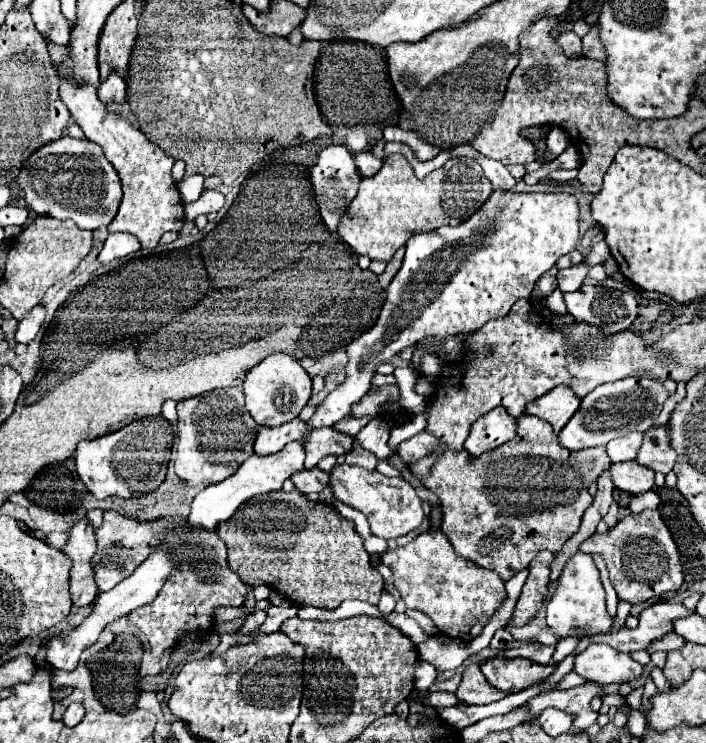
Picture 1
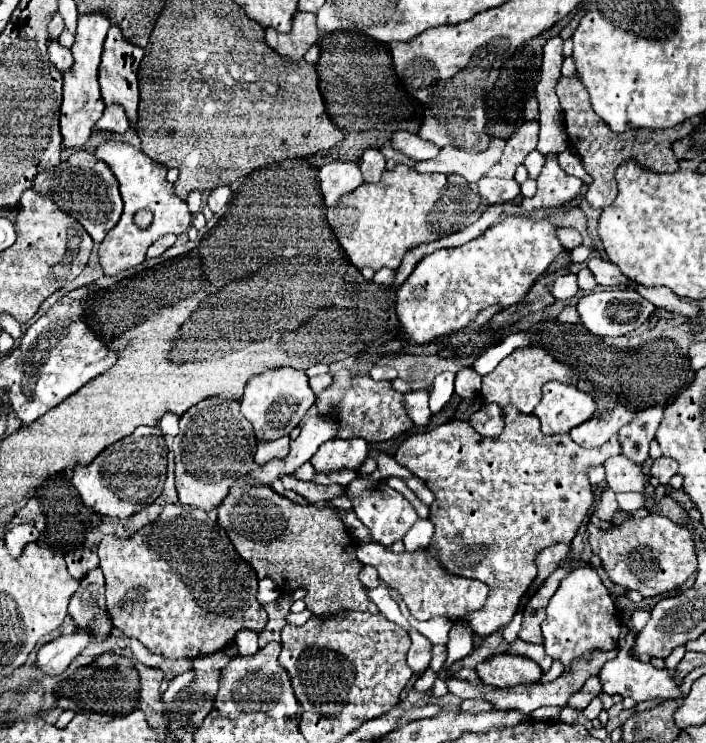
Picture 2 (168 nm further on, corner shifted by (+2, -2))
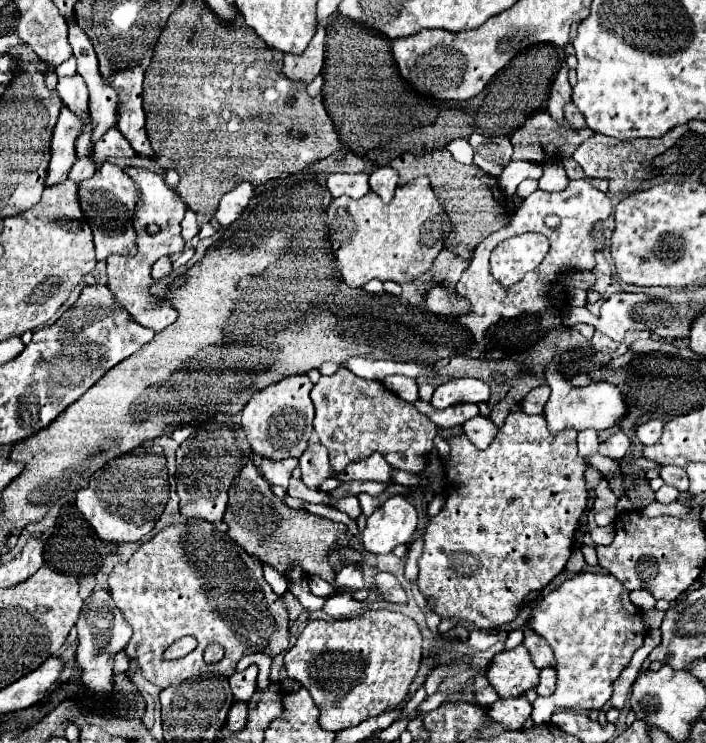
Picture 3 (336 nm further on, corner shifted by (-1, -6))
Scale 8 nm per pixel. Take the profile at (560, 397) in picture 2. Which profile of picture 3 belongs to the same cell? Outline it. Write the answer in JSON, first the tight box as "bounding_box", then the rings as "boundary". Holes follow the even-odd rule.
{"bounding_box":[545,364,625,434],"boundary":[[[551,364],[545,366],[545,378],[547,378],[547,384],[551,386],[551,396],[545,404],[545,420],[547,420],[551,434],[559,434],[563,430],[581,432],[587,428],[605,430],[605,428],[617,424],[625,416],[623,396],[613,384],[591,382],[589,386],[577,388],[573,384],[569,384],[569,380],[565,376],[555,372],[555,368]]]}

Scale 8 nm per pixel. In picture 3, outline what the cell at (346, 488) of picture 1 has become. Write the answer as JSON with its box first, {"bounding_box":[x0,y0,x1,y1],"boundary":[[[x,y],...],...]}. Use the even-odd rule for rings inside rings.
{"bounding_box":[361,496,417,554],"boundary":[[[403,496],[387,498],[367,518],[361,534],[363,546],[371,554],[389,554],[399,544],[409,544],[417,528],[417,512]]]}

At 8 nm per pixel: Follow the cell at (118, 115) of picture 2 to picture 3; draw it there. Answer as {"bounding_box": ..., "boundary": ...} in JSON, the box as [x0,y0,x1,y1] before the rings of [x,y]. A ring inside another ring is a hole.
{"bounding_box":[95,126,135,164],"boundary":[[[113,126],[109,128],[103,138],[95,144],[95,158],[97,158],[97,164],[105,162],[109,156],[133,156],[135,150],[131,148],[131,144],[127,142],[127,138]]]}

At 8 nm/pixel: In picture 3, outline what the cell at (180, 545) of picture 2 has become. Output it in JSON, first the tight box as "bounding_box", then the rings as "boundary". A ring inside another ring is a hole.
{"bounding_box":[109,520,289,688],"boundary":[[[187,520],[185,524],[171,524],[163,528],[149,542],[143,542],[125,564],[115,564],[113,572],[109,574],[109,592],[127,624],[133,628],[133,636],[125,648],[127,656],[137,660],[143,670],[143,676],[149,682],[157,684],[159,688],[179,684],[185,678],[203,672],[217,672],[231,676],[235,672],[235,664],[245,654],[265,652],[269,656],[277,656],[289,648],[287,610],[281,598],[265,582],[261,562],[251,558],[237,542],[233,542],[213,522]],[[183,636],[197,638],[199,646],[185,658],[165,660],[163,652]],[[215,642],[225,648],[225,656],[217,664],[207,664],[203,660],[203,650],[205,646]]]}

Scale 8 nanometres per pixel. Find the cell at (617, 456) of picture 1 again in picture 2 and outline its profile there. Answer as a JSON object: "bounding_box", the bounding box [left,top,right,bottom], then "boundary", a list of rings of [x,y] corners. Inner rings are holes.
{"bounding_box":[618,406,666,464],"boundary":[[[654,406],[638,412],[630,424],[626,424],[618,436],[622,454],[636,464],[642,464],[648,458],[650,442],[660,426],[666,406]]]}

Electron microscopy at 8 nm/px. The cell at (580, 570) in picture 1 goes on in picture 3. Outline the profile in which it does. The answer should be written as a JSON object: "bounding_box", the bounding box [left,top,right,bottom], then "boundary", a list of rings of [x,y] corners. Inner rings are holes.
{"bounding_box":[529,572,647,727],"boundary":[[[593,572],[577,574],[549,592],[535,604],[529,624],[549,642],[555,662],[561,662],[561,696],[551,694],[549,698],[541,698],[538,695],[532,704],[531,718],[534,726],[539,727],[550,722],[559,706],[577,712],[601,710],[611,698],[613,680],[619,678],[647,634],[642,613],[629,599],[629,591],[611,574]]]}

